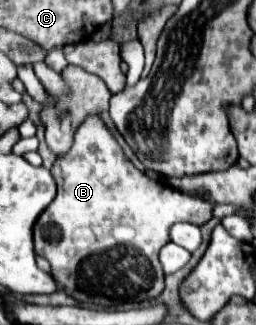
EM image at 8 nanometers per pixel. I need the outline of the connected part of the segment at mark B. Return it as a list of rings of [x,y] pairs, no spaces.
[[[90,116],[78,126],[74,146],[56,158],[52,174],[58,184],[58,194],[34,224],[34,246],[36,254],[50,262],[50,272],[58,288],[82,304],[112,308],[122,302],[144,302],[156,298],[164,290],[164,272],[158,262],[158,250],[170,240],[170,226],[182,220],[202,226],[212,218],[214,210],[206,198],[186,194],[184,190],[152,180],[140,172],[124,156],[116,138],[98,116]]]

